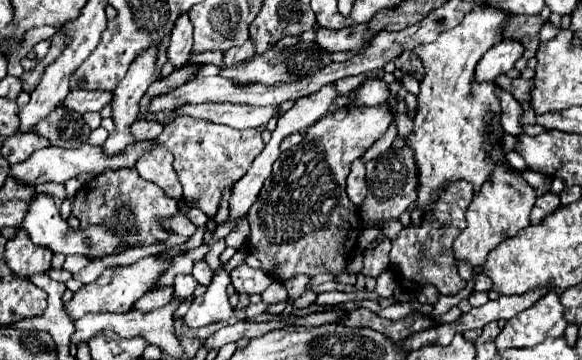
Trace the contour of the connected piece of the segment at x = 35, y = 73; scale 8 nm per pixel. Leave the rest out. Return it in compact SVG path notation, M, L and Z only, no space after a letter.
M43 58L43 60L39 60L37 62L37 66L33 68L33 70L29 70L29 72L25 72L23 76L21 76L21 82L23 82L23 90L35 90L35 86L39 84L39 80L41 80L41 76L43 76L43 70L47 68L47 64L49 64L51 60L49 58Z

